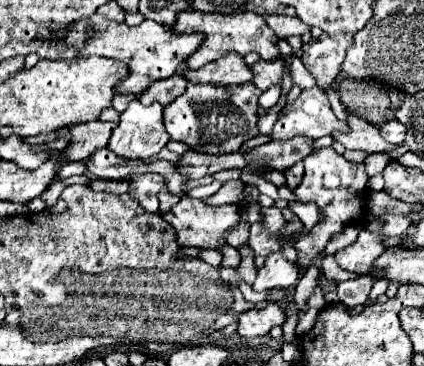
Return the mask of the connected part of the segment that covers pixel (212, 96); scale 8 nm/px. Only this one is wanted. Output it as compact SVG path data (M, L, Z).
M247 82L245 86L187 86L187 90L163 110L163 124L171 140L187 144L195 152L231 154L243 142L259 136L257 106L261 92Z

